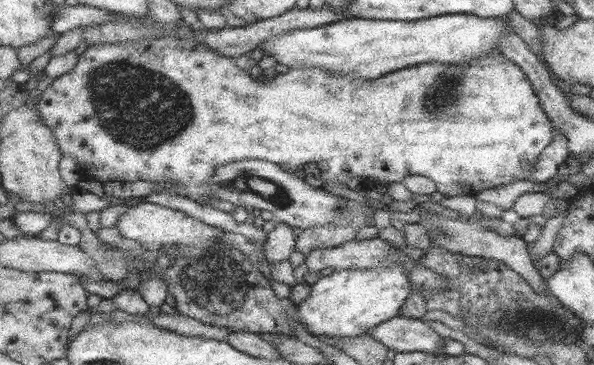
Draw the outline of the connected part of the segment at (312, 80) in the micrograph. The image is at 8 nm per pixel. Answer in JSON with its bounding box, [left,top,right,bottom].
[39,38,553,199]

